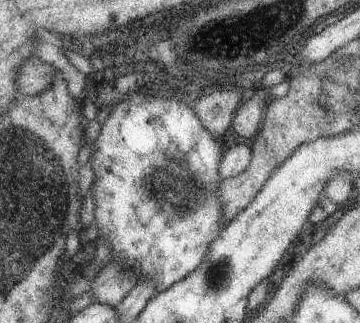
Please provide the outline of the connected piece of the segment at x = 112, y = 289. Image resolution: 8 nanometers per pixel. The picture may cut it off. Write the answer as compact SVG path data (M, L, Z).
M111 256L111 260L102 266L94 281L89 283L94 301L116 307L122 298L135 286L138 276L129 269L124 269Z

